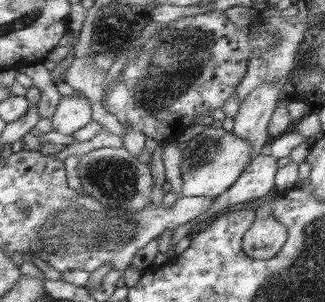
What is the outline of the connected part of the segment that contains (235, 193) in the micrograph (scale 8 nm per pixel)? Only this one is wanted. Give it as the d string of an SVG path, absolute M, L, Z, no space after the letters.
M261 154L252 158L244 172L240 174L239 180L231 188L225 190L223 194L219 194L215 198L213 206L207 212L196 216L190 222L174 230L174 235L169 244L170 247L188 236L194 226L219 213L230 204L239 204L240 202L253 200L253 198L263 197L268 192L273 191L277 171L277 159L273 155Z

